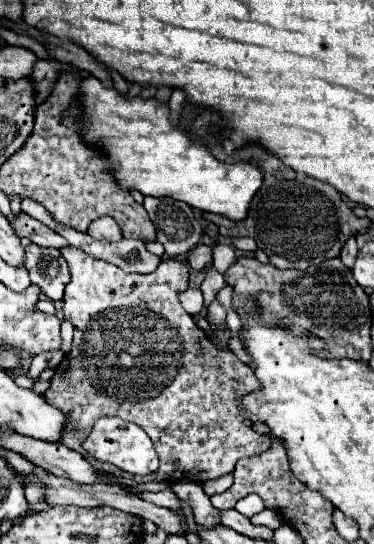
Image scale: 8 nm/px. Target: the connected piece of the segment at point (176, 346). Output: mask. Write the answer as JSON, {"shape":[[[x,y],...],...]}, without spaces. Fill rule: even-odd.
{"shape":[[[76,247],[62,249],[68,261],[72,281],[64,293],[64,319],[74,325],[72,351],[58,365],[50,389],[44,393],[46,401],[62,409],[68,417],[68,431],[62,435],[62,443],[89,461],[96,469],[112,475],[118,474],[138,483],[142,481],[208,481],[234,471],[234,465],[242,457],[264,453],[264,435],[252,429],[242,413],[240,399],[248,393],[262,389],[254,371],[244,365],[230,349],[218,351],[206,333],[194,323],[194,319],[180,307],[178,295],[188,289],[188,265],[176,259],[162,259],[158,269],[148,275],[134,275],[118,269],[112,263],[104,263],[88,257]],[[100,417],[120,417],[140,425],[152,439],[160,457],[160,467],[146,479],[119,470],[110,463],[98,461],[84,451],[82,443],[90,435],[94,423]]]}

